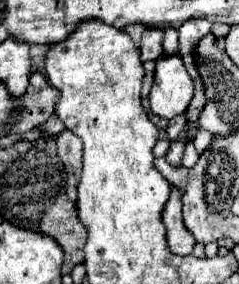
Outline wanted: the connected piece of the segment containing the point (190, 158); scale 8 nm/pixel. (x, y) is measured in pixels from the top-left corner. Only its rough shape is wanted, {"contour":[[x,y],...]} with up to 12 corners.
{"contour":[[193,143],[185,145],[182,166],[193,167],[199,159]]}

